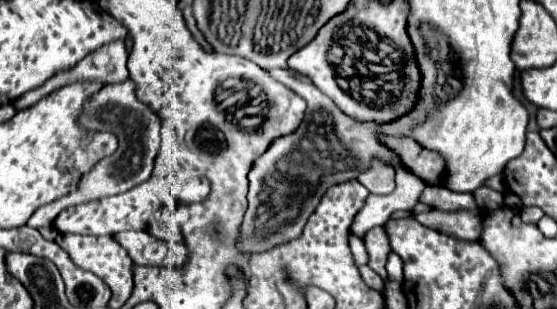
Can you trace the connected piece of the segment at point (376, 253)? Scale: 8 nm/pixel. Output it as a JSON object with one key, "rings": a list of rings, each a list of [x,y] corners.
{"rings":[[[372,228],[366,238],[364,238],[364,244],[366,244],[366,250],[368,250],[368,256],[370,256],[370,262],[368,266],[372,270],[376,270],[380,274],[384,283],[388,282],[388,274],[386,271],[386,258],[388,258],[388,238],[386,238],[386,232],[384,228]]]}

